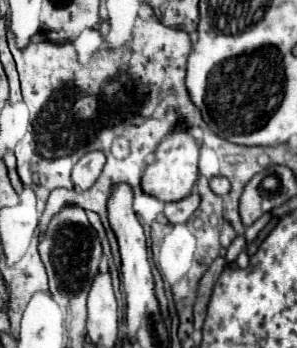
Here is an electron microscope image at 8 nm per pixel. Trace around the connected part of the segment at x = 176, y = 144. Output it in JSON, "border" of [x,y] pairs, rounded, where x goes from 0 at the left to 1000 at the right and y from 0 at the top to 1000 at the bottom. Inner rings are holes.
{"border":[[[603,342],[589,371],[535,411],[535,422],[522,434],[522,463],[488,486],[481,514],[475,514],[481,549],[556,583],[630,566],[670,514],[670,480],[663,480],[670,434],[677,434],[677,417],[663,411],[663,399],[650,388],[636,388],[630,348]]]}

